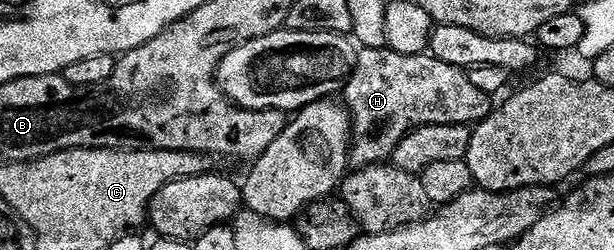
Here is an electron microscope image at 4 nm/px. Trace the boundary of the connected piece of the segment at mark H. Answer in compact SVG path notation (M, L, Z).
M386 48L358 51L355 71L345 83L347 99L345 105L353 119L353 145L349 150L352 167L377 166L386 163L394 155L396 144L421 126L461 126L478 124L488 118L493 109L492 95L486 94L473 84L470 73L464 67L445 64L432 58L430 53L405 56Z

